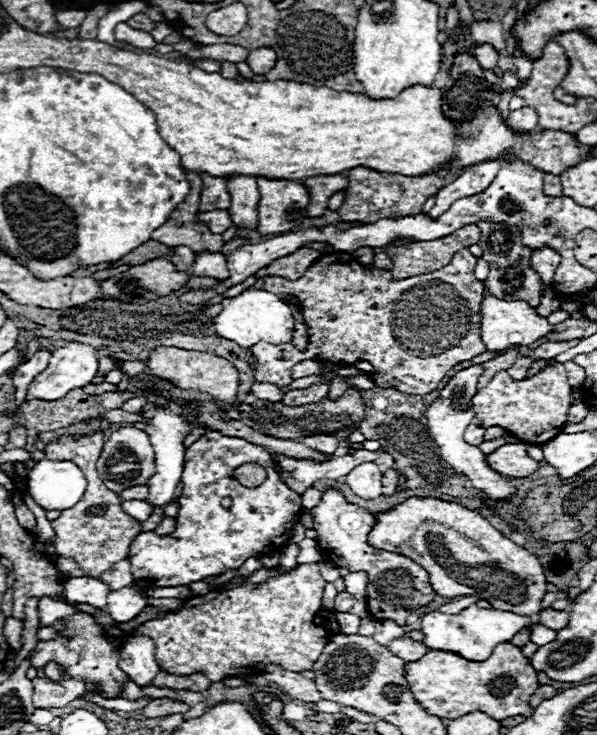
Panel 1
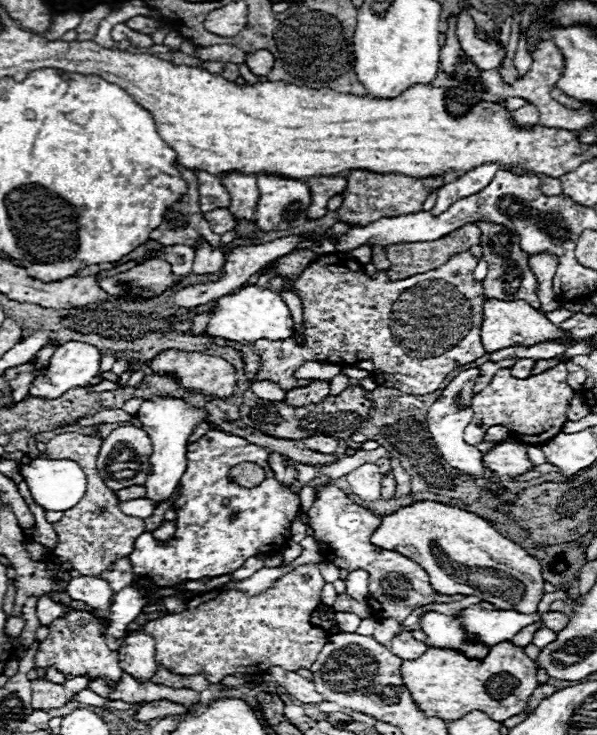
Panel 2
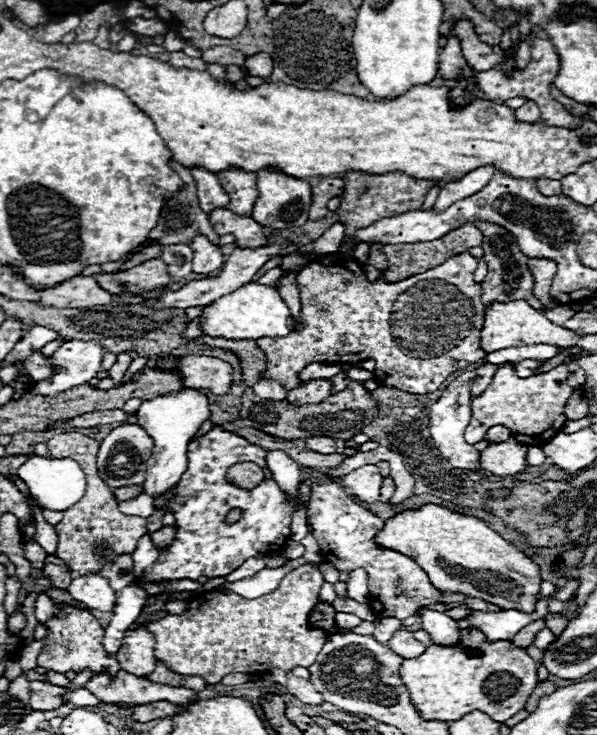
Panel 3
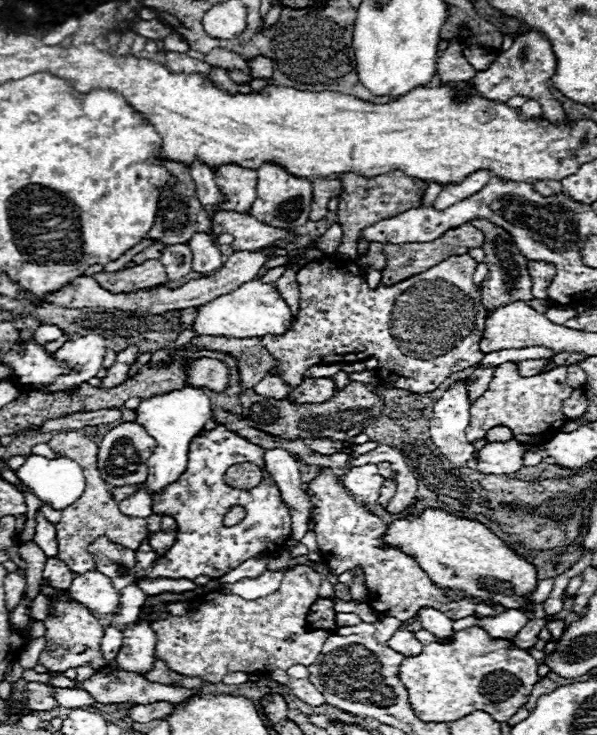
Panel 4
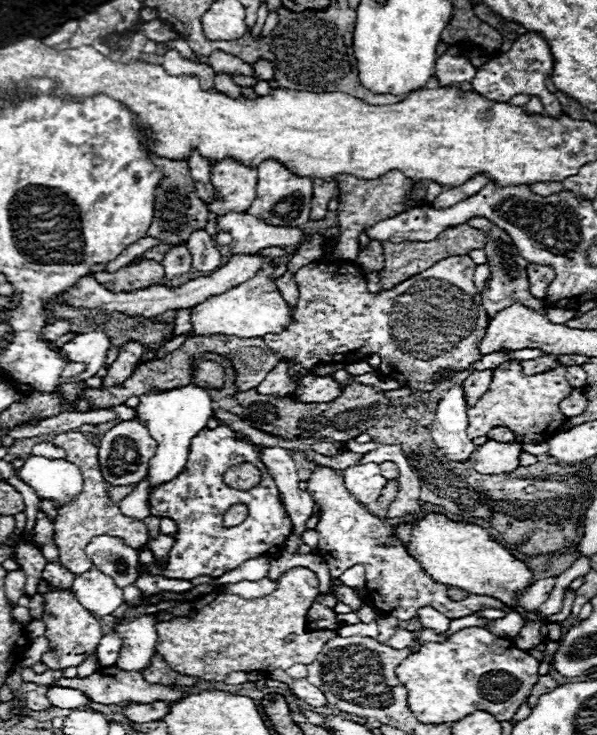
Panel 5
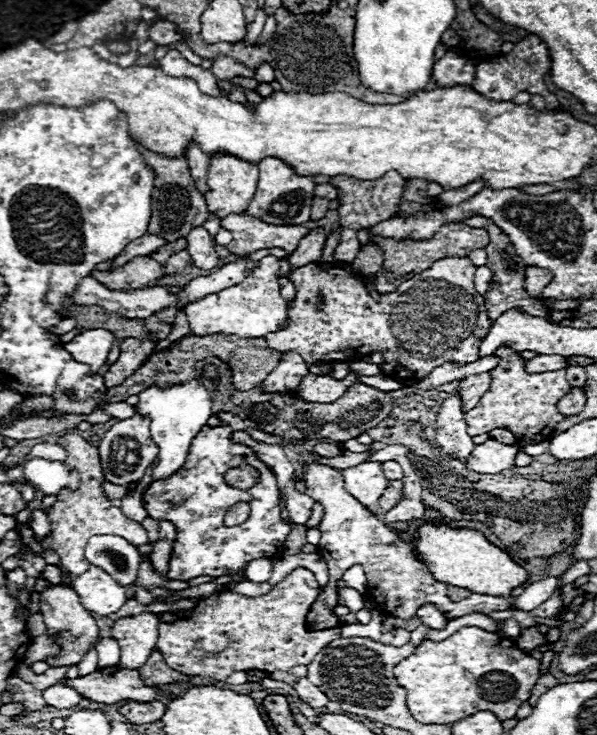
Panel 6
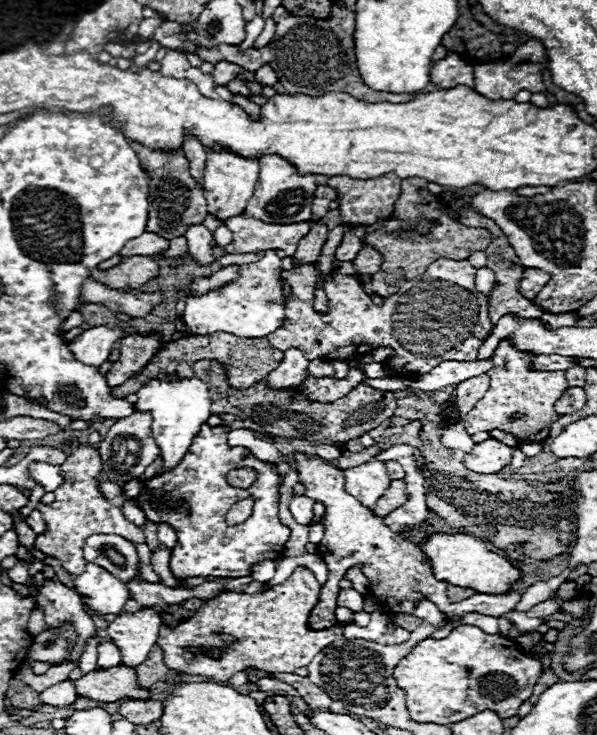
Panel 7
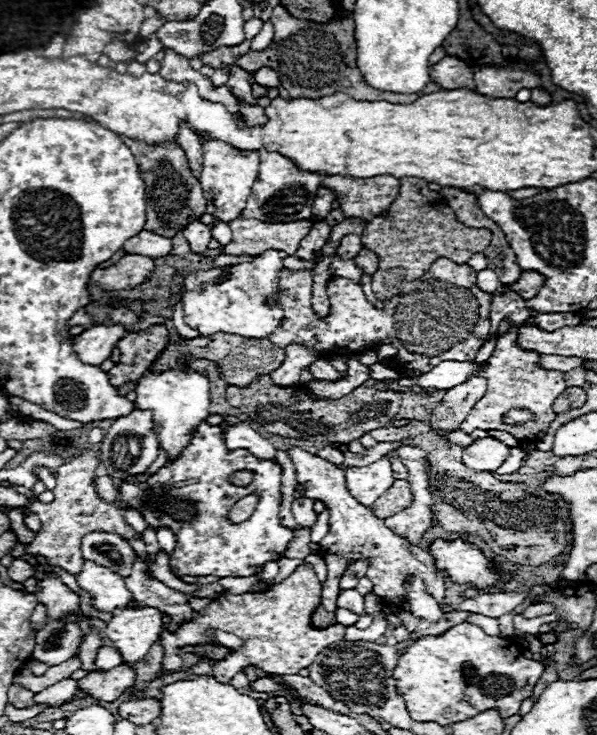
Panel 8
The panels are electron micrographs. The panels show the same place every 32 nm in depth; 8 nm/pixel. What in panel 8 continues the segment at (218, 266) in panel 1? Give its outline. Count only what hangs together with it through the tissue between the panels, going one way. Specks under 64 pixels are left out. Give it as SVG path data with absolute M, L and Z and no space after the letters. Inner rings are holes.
M192 222L192 224L188 224L186 226L186 230L184 230L184 238L188 240L188 244L190 244L190 250L194 252L194 254L206 254L206 250L208 250L208 244L210 244L210 240L212 240L212 232L210 232L210 228L206 226L206 224L202 224L202 222Z

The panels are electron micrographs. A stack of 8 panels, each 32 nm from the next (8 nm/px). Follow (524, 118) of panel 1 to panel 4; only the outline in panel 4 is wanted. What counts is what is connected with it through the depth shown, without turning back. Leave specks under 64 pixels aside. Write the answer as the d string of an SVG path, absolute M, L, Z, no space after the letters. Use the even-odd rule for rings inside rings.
M528 100L522 108L520 108L520 116L522 118L538 118L542 114L542 108L538 106L536 100Z

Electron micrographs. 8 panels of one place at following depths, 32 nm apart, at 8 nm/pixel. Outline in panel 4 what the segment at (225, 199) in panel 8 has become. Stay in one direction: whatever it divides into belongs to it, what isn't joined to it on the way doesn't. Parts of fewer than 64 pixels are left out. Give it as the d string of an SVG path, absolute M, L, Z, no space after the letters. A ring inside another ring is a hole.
M228 164L214 170L214 176L218 188L226 196L226 202L220 204L218 210L248 214L256 200L256 170Z

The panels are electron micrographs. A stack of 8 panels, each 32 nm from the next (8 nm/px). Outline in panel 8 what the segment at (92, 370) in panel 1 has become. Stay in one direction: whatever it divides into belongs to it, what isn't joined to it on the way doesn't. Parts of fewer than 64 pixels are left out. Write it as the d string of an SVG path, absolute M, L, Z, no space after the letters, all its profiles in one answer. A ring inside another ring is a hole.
M118 324L114 326L92 326L76 336L76 354L84 364L100 366L104 360L110 358L116 342L126 334L126 330Z

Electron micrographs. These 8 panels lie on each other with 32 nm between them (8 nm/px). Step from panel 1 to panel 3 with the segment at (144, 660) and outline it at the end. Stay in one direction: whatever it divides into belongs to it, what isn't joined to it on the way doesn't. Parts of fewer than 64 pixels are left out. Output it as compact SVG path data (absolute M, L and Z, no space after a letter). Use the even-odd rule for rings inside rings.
M144 626L126 630L124 646L120 646L116 656L120 668L138 678L148 678L148 674L156 668L154 642L154 636Z

